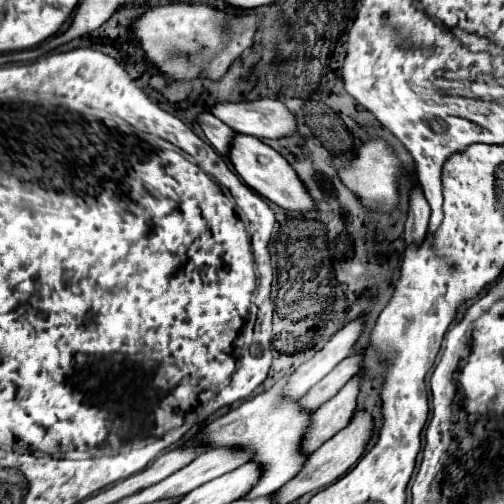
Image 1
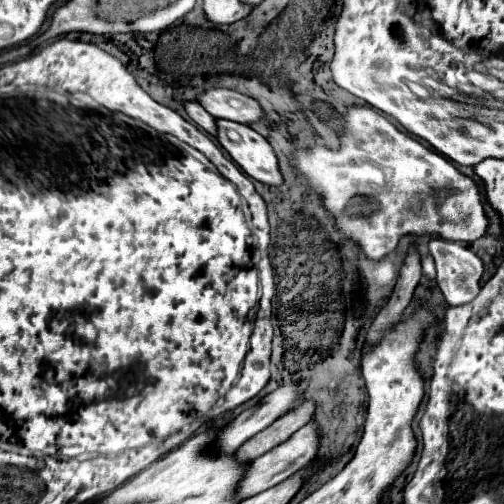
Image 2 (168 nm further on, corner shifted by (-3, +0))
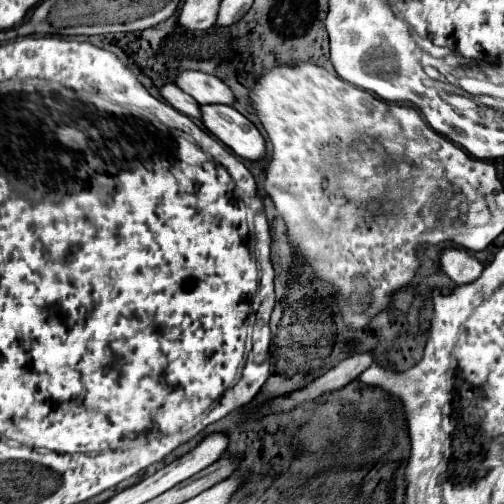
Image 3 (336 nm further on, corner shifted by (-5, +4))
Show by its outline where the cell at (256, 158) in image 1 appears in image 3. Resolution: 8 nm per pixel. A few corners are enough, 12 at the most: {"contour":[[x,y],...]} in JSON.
{"contour":[[202,105],[202,121],[240,159],[262,161],[264,137],[234,107]]}

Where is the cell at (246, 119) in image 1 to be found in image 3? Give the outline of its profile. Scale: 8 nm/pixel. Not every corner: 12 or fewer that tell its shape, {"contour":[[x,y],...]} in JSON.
{"contour":[[184,71],[176,85],[200,105],[234,105],[232,89],[202,71]]}

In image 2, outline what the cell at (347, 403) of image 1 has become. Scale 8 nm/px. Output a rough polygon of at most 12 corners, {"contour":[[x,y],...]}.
{"contour":[[314,425],[254,459],[236,483],[248,499],[282,483],[318,453]]}

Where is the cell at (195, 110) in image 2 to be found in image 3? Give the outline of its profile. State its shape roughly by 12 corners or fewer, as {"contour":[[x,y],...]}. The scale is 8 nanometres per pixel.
{"contour":[[164,85],[162,97],[178,111],[200,119],[200,103],[178,85]]}

